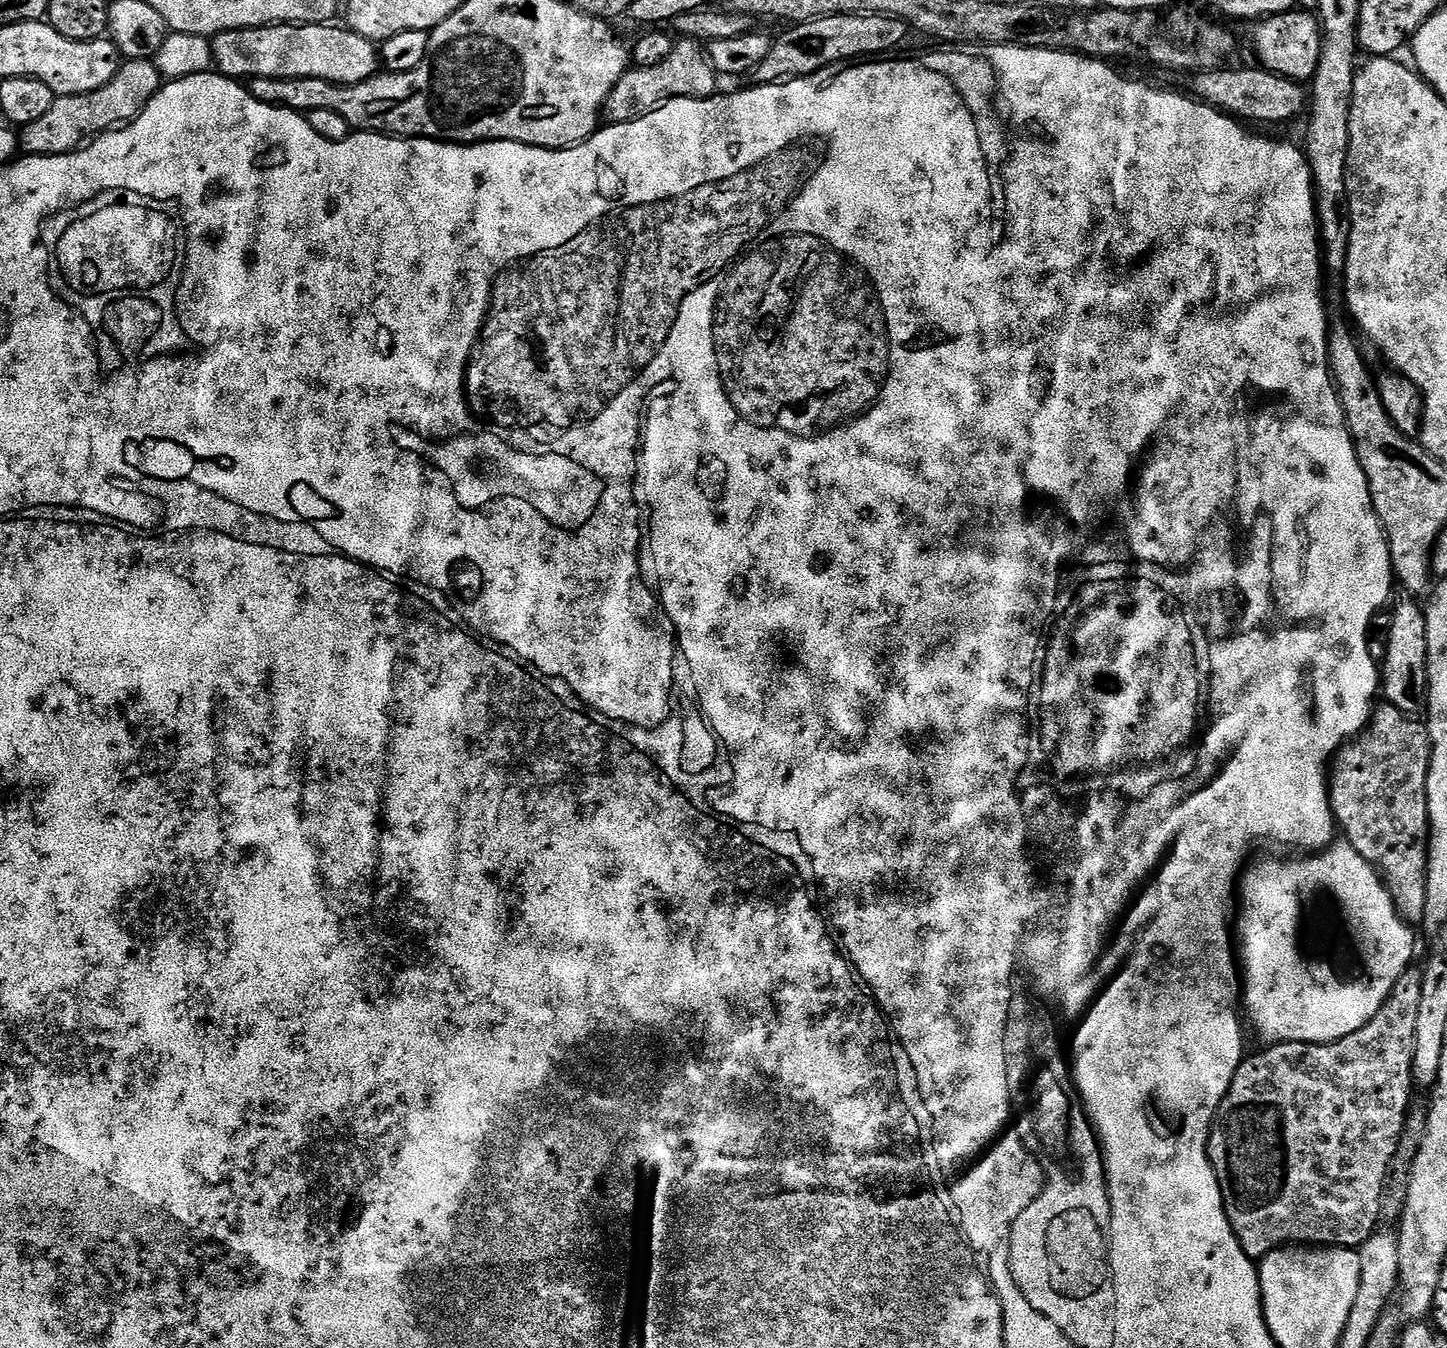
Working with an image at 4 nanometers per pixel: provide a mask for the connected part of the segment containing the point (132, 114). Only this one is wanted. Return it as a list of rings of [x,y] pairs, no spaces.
[[[125,59],[118,74],[114,74],[106,86],[90,90],[90,94],[57,96],[54,106],[50,106],[50,110],[38,118],[38,122],[23,125],[18,136],[19,147],[30,156],[61,156],[77,151],[105,132],[111,132],[129,120],[135,120],[136,115],[146,107],[150,98],[154,98],[161,86],[161,74],[152,60]]]

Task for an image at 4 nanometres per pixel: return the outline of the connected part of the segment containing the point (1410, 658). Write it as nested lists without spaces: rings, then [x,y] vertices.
[[[1411,594],[1401,595],[1392,612],[1388,645],[1382,656],[1382,696],[1387,703],[1409,714],[1420,714],[1428,707],[1428,643],[1426,618],[1421,601]]]

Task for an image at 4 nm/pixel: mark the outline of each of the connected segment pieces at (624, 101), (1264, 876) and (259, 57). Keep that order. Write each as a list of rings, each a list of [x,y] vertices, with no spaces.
[[[680,38],[676,40],[676,48],[670,58],[658,62],[658,66],[629,67],[622,78],[618,78],[614,90],[610,90],[602,116],[608,124],[625,124],[656,111],[668,100],[707,100],[717,95],[716,80],[718,74],[712,69],[705,45],[698,40]]]
[[[1333,842],[1328,845],[1327,848],[1323,849],[1319,854],[1308,854],[1305,860],[1279,860],[1276,856],[1268,856],[1265,860],[1253,859],[1251,863],[1245,867],[1242,875],[1238,880],[1238,900],[1244,903],[1244,913],[1240,916],[1240,932],[1238,928],[1238,940],[1244,943],[1244,956],[1242,952],[1242,1002],[1246,1007],[1246,1016],[1250,1021],[1252,1019],[1252,1024],[1256,1027],[1256,1032],[1265,1041],[1265,1045],[1271,1046],[1274,1044],[1283,1044],[1284,1041],[1289,1040],[1290,1042],[1302,1042],[1303,1044],[1332,1044],[1336,1040],[1341,1040],[1346,1038],[1350,1034],[1354,1034],[1358,1030],[1362,1030],[1362,1026],[1366,1026],[1370,1022],[1370,1018],[1374,1018],[1374,1014],[1378,1014],[1378,1010],[1386,1002],[1386,998],[1390,994],[1390,990],[1394,990],[1394,982],[1398,982],[1398,978],[1410,967],[1413,963],[1412,951],[1416,948],[1416,940],[1412,937],[1413,929],[1399,916],[1396,912],[1396,907],[1394,902],[1390,898],[1387,888],[1384,886],[1384,881],[1380,878],[1380,873],[1375,865],[1371,864],[1362,858],[1362,854],[1358,854],[1358,850],[1354,850],[1354,846],[1348,844],[1347,842]]]
[[[268,24],[265,28],[243,28],[242,30],[226,30],[222,34],[211,37],[212,46],[212,63],[214,65],[215,71],[219,72],[222,76],[231,76],[233,78],[278,78],[279,80],[289,80],[290,78],[318,78],[319,80],[328,80],[331,84],[357,84],[363,80],[368,80],[370,77],[377,75],[378,69],[381,67],[380,58],[378,55],[378,48],[375,43],[366,38],[362,38],[358,34],[349,32],[347,27],[340,26],[340,28],[332,28],[336,26],[329,26],[328,24]]]

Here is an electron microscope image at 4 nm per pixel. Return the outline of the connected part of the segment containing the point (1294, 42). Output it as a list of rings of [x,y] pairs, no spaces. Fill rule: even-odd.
[[[1293,10],[1269,14],[1257,19],[1252,28],[1252,48],[1256,51],[1259,67],[1267,72],[1282,74],[1291,80],[1311,81],[1318,70],[1318,58],[1322,50],[1323,35],[1320,21],[1311,11]]]

